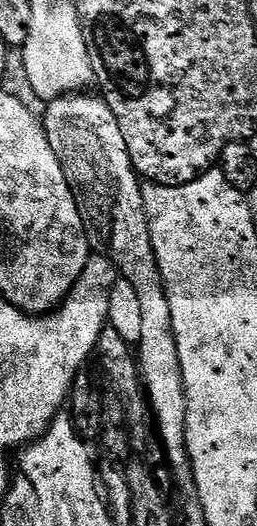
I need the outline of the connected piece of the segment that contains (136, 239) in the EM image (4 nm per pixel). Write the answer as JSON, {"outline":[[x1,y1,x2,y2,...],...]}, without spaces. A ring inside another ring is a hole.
{"outline":[[71,94,68,96,61,96,60,99,49,101,49,103,45,105,46,116,43,115,41,121,42,128,46,131,46,137,48,138,48,146,52,146,52,150,56,154,56,158,64,172,64,178,72,190,74,202,80,214,80,222,82,223,84,234,86,235,86,241,90,243,91,253,109,258,114,264,114,269,117,270,119,277,123,280,127,280,139,286,145,286,145,284,157,285,160,277,158,275,158,265,154,262,154,251,150,245,150,223,146,220,146,211,142,205,142,184,140,183,140,177,138,173,134,171,134,167,130,162,130,155,124,146,124,136,120,134,120,126,116,122,112,110,106,105,105,100,99,98,97,95,94,95,95,97,86,95,87,94]]}

